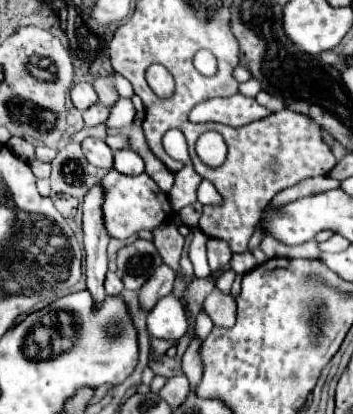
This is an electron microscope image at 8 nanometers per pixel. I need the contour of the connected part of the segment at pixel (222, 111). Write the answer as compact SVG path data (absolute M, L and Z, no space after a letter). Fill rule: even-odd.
M234 94L230 98L212 98L212 100L196 104L190 110L188 120L194 124L218 122L218 124L240 128L254 120L262 120L268 114L270 110L266 106L260 106L256 98Z

